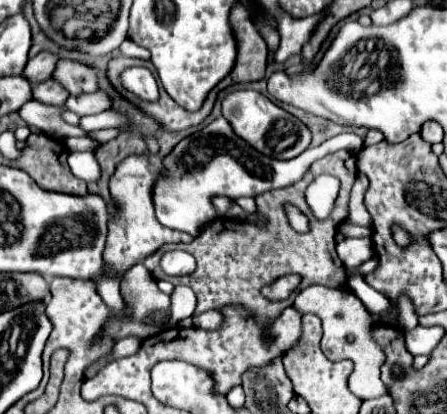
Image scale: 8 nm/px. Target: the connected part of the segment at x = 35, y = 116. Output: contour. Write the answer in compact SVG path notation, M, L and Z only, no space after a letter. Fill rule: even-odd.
M29 101L25 103L19 113L21 117L35 127L37 131L45 133L45 135L57 135L57 137L87 137L87 131L83 131L81 127L73 127L69 123L63 121L63 111L65 107L57 107L57 105L43 105L41 101Z

